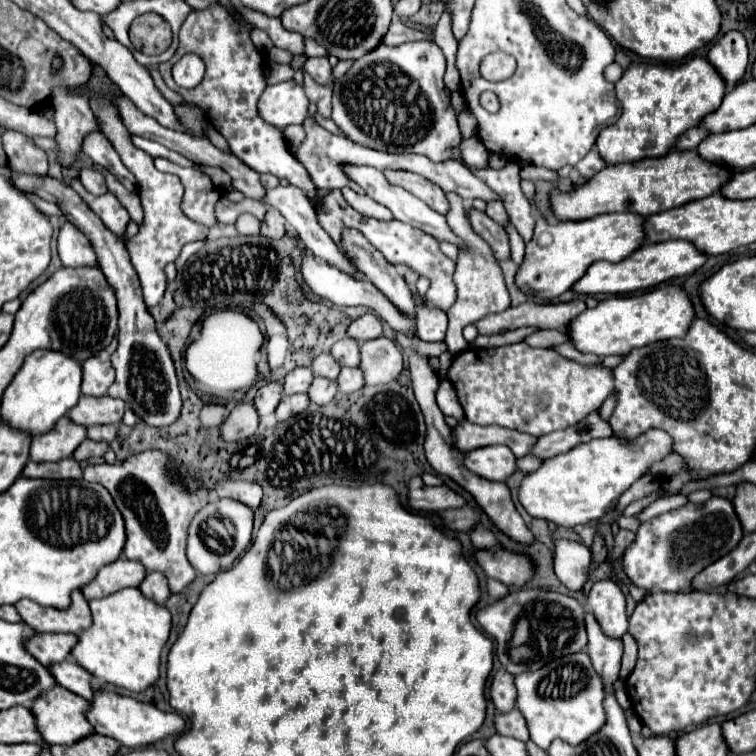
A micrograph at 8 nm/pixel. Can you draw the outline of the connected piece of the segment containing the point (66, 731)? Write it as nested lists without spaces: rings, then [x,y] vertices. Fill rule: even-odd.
[[[58,684],[42,692],[30,706],[36,730],[48,744],[74,744],[74,740],[90,734],[92,728],[84,716],[86,708],[88,700]]]

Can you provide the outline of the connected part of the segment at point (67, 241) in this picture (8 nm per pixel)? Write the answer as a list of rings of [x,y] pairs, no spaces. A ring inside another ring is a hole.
[[[66,222],[58,232],[58,256],[62,266],[96,266],[96,254],[90,240],[70,222]]]

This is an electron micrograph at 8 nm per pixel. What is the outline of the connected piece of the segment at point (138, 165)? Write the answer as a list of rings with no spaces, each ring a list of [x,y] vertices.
[[[102,104],[102,108],[94,108],[94,114],[98,116],[98,122],[102,124],[104,136],[108,136],[108,140],[112,142],[112,146],[120,154],[124,166],[138,178],[138,194],[140,194],[142,206],[144,206],[144,222],[140,226],[138,236],[134,236],[134,240],[126,242],[126,250],[128,250],[132,266],[138,274],[144,304],[146,304],[146,308],[152,308],[162,300],[164,290],[166,290],[164,266],[168,262],[176,262],[184,244],[196,242],[196,240],[206,240],[208,226],[202,226],[202,224],[190,220],[182,212],[180,202],[182,202],[184,188],[182,188],[178,176],[158,172],[154,168],[152,158],[146,152],[142,152],[130,144],[130,134],[126,132],[126,128],[122,128],[118,114],[114,112],[114,108],[110,104]]]

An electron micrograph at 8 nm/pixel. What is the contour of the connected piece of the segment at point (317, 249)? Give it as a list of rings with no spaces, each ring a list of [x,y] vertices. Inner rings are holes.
[[[278,186],[278,188],[274,188],[274,190],[266,190],[262,202],[264,202],[266,206],[272,206],[272,208],[276,208],[276,210],[282,212],[282,216],[288,220],[288,226],[300,236],[302,244],[306,244],[306,248],[310,248],[310,252],[312,252],[316,258],[320,258],[320,260],[324,260],[324,262],[328,262],[328,264],[340,268],[340,270],[346,272],[346,274],[356,274],[356,268],[352,268],[350,260],[346,260],[346,256],[342,256],[342,252],[340,252],[338,246],[334,244],[334,240],[332,240],[332,238],[324,232],[324,228],[318,224],[316,210],[314,210],[312,204],[306,200],[306,194],[304,194],[302,190],[296,190],[296,188],[292,188],[292,186]]]

